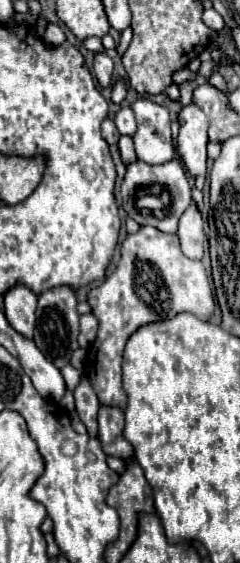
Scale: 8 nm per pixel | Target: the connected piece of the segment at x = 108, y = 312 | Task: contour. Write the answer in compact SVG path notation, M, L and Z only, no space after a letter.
M142 226L140 232L128 234L128 238L122 242L120 254L122 254L122 258L120 258L116 270L102 282L102 286L94 288L88 294L88 304L92 308L92 314L100 322L100 330L98 330L98 336L92 344L92 350L88 350L88 356L86 356L86 376L90 378L90 384L94 386L94 392L98 394L98 400L102 406L118 406L124 410L128 398L122 388L120 364L122 364L122 352L124 352L128 338L140 326L146 326L150 322L160 322L166 318L174 318L180 312L190 312L190 314L198 316L200 320L208 322L214 314L214 294L210 290L202 262L190 260L182 254L176 234L164 234L158 228Z

